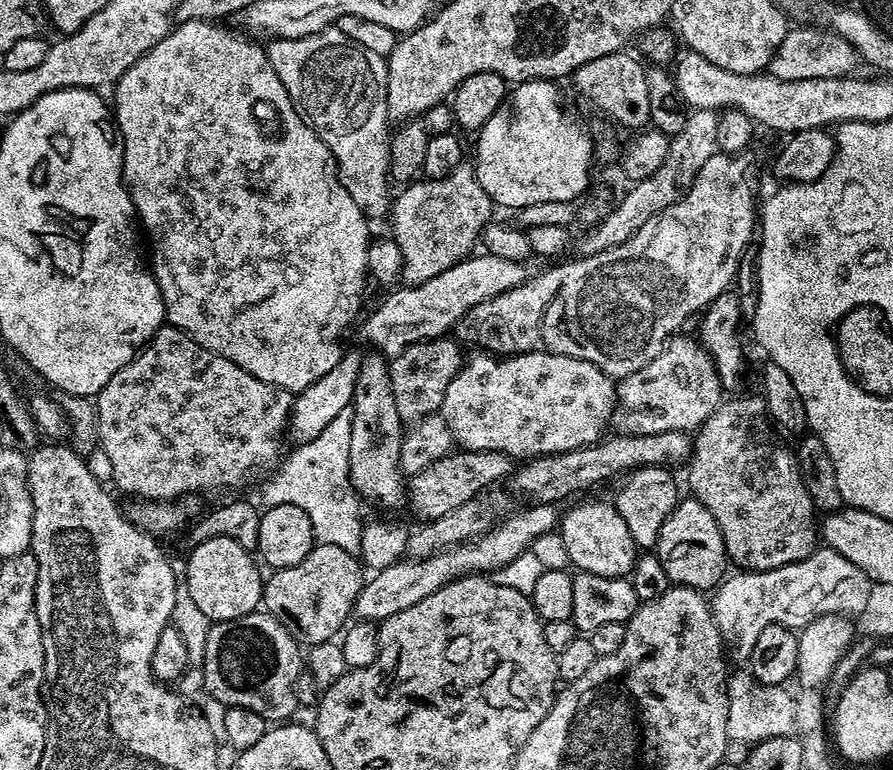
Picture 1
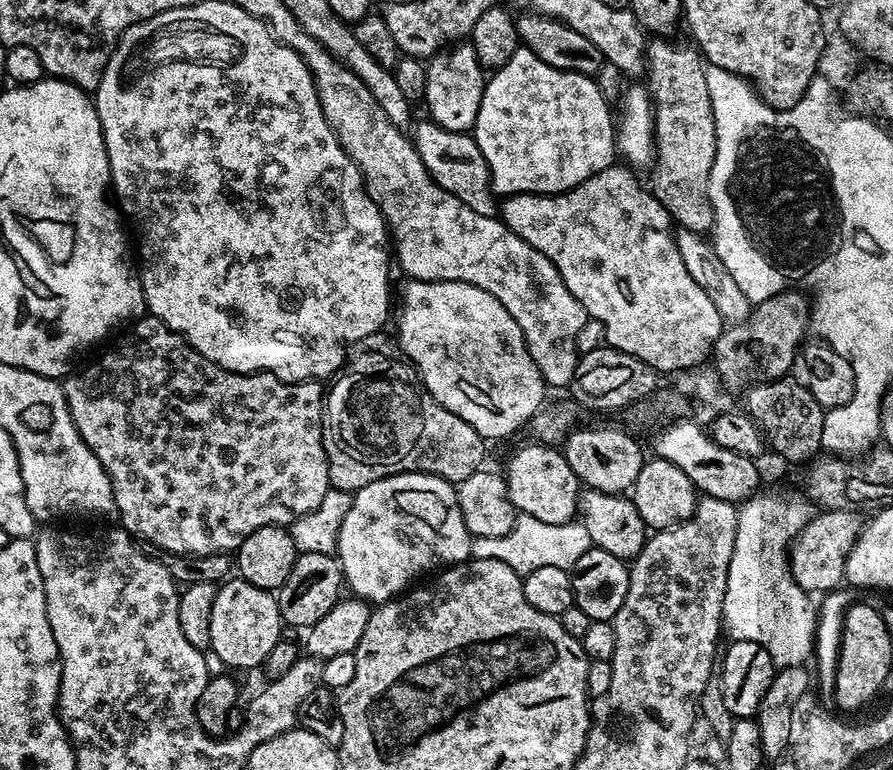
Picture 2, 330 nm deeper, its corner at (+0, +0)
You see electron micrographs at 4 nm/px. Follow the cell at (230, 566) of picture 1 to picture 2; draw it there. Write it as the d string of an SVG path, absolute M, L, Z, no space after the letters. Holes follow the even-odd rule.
M229 578L217 587L214 610L210 610L210 649L225 666L259 669L280 639L280 602L269 589L239 578Z

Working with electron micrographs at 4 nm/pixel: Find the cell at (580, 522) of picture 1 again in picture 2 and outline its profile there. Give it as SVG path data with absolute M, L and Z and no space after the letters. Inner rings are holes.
M524 444L508 460L508 493L517 513L538 518L538 522L571 524L580 506L582 485L570 470L563 451L551 444Z

